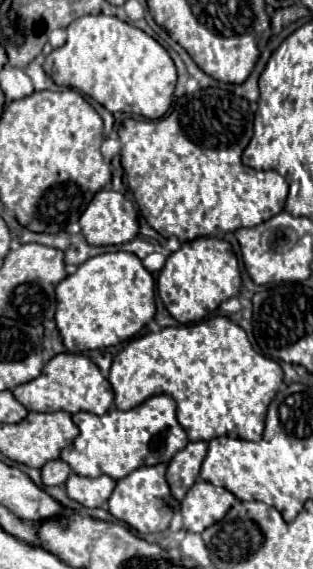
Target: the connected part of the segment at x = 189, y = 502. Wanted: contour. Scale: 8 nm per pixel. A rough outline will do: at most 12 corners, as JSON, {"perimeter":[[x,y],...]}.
{"perimeter":[[197,480],[181,502],[185,530],[203,532],[237,498]]}

